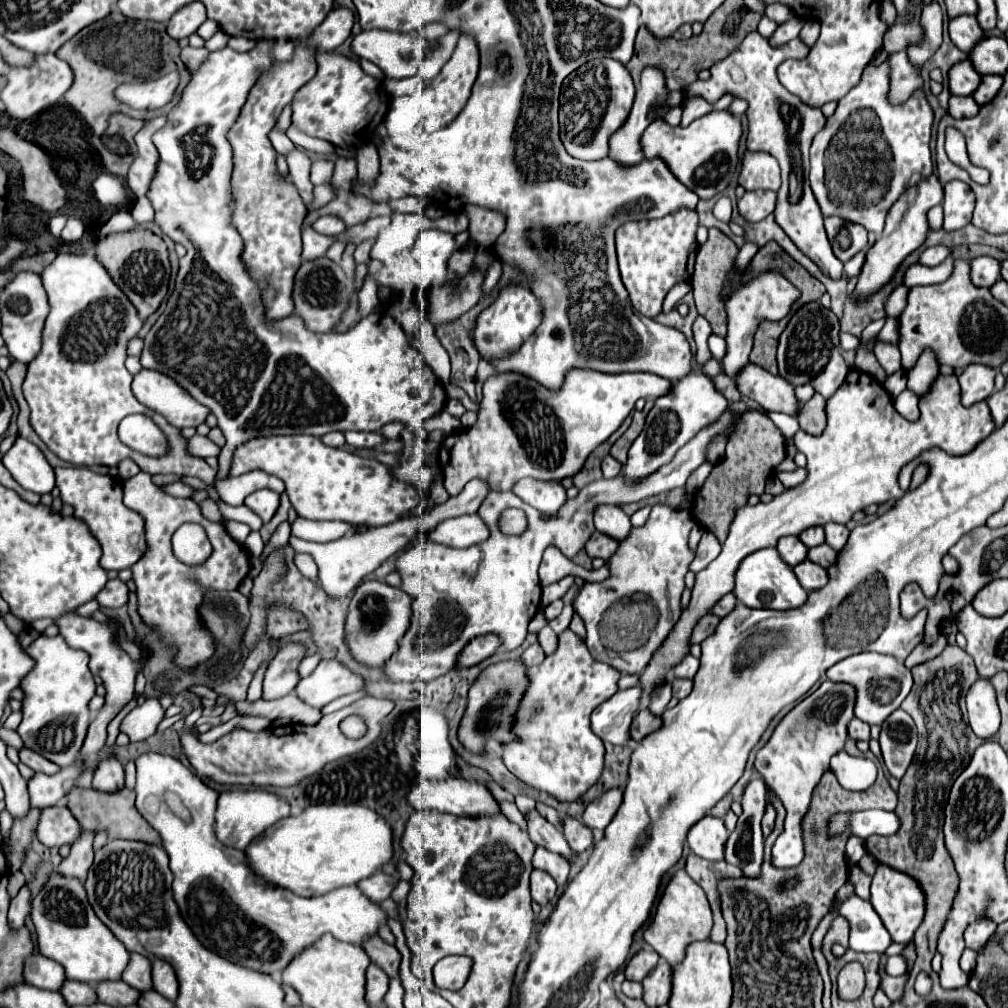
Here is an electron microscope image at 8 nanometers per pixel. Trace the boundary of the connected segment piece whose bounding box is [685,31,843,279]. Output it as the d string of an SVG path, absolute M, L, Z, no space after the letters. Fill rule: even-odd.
M757 31L749 33L741 45L727 55L725 59L717 61L711 67L711 79L709 81L695 81L685 89L689 95L701 95L707 103L717 103L723 93L733 93L739 99L745 99L749 103L749 137L747 137L747 147L751 151L767 151L771 153L779 165L781 165L781 179L783 185L777 191L777 205L775 205L775 221L777 225L787 233L787 237L799 247L801 253L805 253L827 277L831 279L841 279L843 277L843 263L833 255L825 227L823 227L823 217L819 211L819 205L811 193L809 187L809 147L811 139L815 133L819 133L825 125L825 115L821 113L819 107L811 107L803 103L799 97L789 93L777 79L777 65L785 59L797 59L805 57L809 53L809 45L803 43L799 37L773 47L767 37L759 35ZM787 105L791 107L799 117L801 117L801 127L791 135L789 123L781 113L781 107Z

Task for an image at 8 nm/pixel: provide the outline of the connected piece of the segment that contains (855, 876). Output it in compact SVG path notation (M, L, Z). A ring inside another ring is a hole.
M851 865L851 869L849 869L849 879L855 883L855 889L857 889L857 895L861 897L861 899L865 899L865 901L869 901L869 897L871 897L871 893L869 893L869 885L871 885L871 877L869 875L863 875L855 865Z

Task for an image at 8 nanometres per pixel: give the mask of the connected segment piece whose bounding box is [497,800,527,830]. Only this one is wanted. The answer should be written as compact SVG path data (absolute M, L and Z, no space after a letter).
M497 800L502 813L512 822L516 823L523 830L527 830L527 823L514 802Z

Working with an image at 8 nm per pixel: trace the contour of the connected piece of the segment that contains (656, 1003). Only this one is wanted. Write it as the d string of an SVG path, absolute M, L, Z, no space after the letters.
M659 961L657 969L653 969L653 973L649 973L649 977L645 977L643 981L643 993L645 993L645 1003L649 1007L661 1007L665 1003L669 1003L671 997L671 989L673 989L673 969L667 961Z

